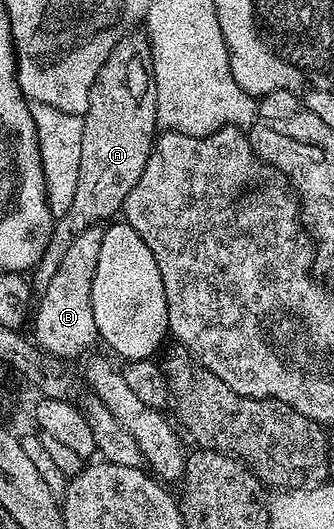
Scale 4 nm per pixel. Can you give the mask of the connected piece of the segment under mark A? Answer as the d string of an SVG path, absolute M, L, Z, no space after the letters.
M146 33L124 34L123 39L113 48L113 52L109 52L109 60L105 60L101 72L97 72L97 80L89 96L89 108L81 117L83 135L81 136L81 164L77 176L77 192L66 214L54 223L47 251L33 268L33 275L35 274L33 286L39 292L49 288L49 280L53 280L57 268L61 268L61 260L65 260L65 252L69 252L69 244L77 235L85 232L85 228L114 219L122 211L129 192L133 192L133 184L137 184L137 180L141 180L141 172L145 172L145 164L149 160L157 137L156 122L158 120L157 84L154 82L151 46Z

